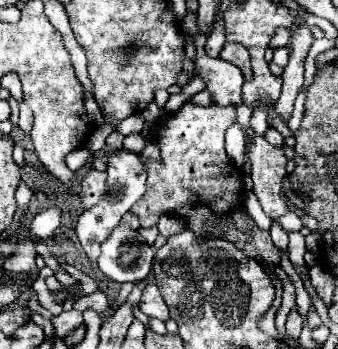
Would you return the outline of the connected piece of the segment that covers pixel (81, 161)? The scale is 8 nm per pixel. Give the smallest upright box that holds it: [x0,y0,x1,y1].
[66,150,90,170]

